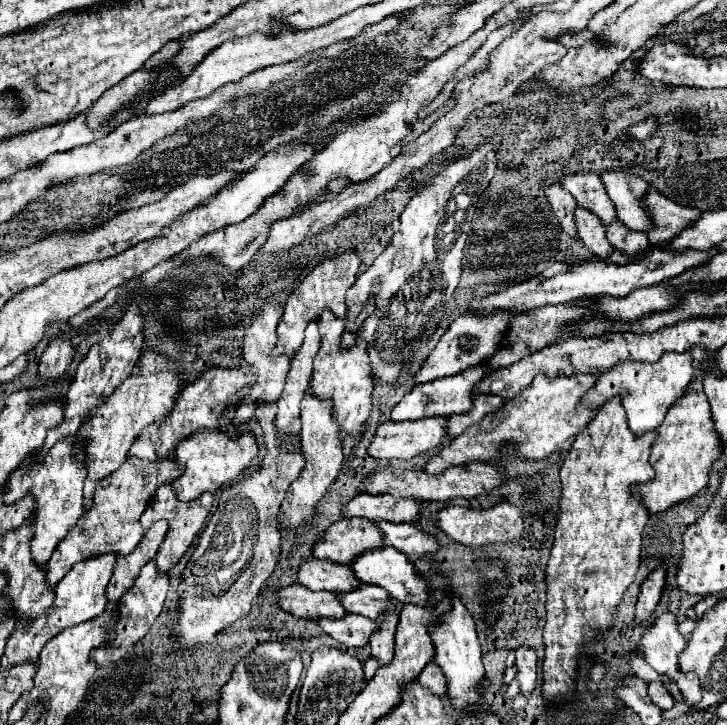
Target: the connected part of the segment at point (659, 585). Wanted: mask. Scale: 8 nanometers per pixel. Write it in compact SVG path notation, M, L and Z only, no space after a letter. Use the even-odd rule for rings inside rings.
M657 567L655 571L651 571L647 575L647 579L643 581L641 589L639 589L639 597L637 597L637 609L635 609L635 619L643 621L649 619L655 613L655 607L661 599L661 591L665 587L665 569Z

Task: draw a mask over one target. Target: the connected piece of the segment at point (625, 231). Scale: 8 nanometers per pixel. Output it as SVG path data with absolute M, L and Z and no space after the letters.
M619 221L607 225L607 239L613 247L621 249L625 255L639 255L649 247L647 235L643 231L631 231L627 225Z

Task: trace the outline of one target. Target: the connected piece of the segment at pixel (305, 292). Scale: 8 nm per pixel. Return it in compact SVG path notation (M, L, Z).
M347 249L345 254L338 255L338 258L334 258L331 261L323 260L317 266L314 266L314 271L311 271L303 281L301 285L289 295L287 303L285 303L285 313L279 321L279 327L277 327L277 347L273 351L273 355L289 355L293 357L297 347L303 343L303 331L307 327L307 323L315 317L321 315L323 309L331 309L335 311L337 317L345 317L347 315L347 305L345 305L345 293L347 289L355 283L355 277L357 277L357 271L359 271L359 265L361 265L361 259L357 255L355 249Z

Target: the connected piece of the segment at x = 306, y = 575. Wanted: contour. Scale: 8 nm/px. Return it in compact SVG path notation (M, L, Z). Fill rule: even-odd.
M315 557L299 567L297 583L309 587L311 591L333 591L333 593L351 591L361 585L351 575L351 567L333 561L321 561Z

